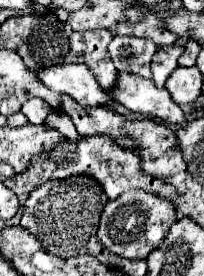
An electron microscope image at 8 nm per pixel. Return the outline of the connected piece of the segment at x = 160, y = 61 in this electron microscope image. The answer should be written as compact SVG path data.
M162 46L156 50L152 58L152 80L156 88L164 88L168 76L172 74L174 68L178 68L178 56L182 54L180 46Z

